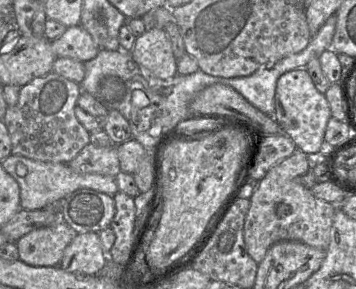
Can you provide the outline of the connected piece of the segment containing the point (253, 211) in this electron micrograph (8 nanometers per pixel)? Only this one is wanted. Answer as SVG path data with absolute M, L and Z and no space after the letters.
M297 149L290 157L284 159L283 161L279 162L274 167L272 167L270 171L267 173L267 175L260 182L253 182L256 183L256 189L252 197L250 198L251 206L245 220L244 240L249 255L253 258L253 260L256 263L258 264L261 263L265 258L270 247L280 241L299 241L317 249L328 250L331 240L331 227L333 224L334 215L337 211L337 206L316 198L310 189L307 189L300 184L300 178L309 171L310 171L310 158L308 157L307 154Z

